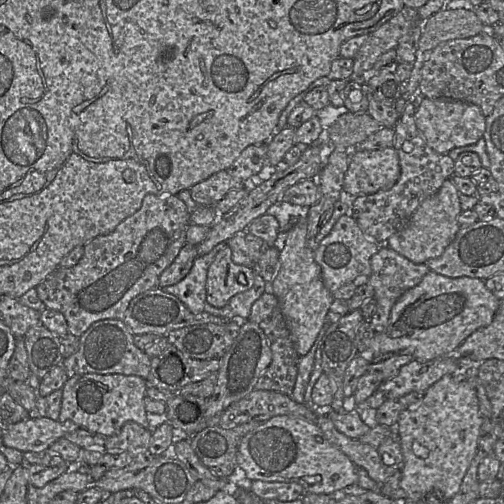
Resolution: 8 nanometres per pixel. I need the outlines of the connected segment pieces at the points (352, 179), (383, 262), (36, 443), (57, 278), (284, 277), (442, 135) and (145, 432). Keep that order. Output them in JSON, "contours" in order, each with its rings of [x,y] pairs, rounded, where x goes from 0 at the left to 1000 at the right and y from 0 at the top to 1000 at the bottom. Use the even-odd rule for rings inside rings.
{"contours":[[[[780,294],[698,298],[681,375],[708,391],[778,373],[794,351],[794,323]]],[[[766,486],[756,488],[738,510],[736,534],[728,558],[742,571],[746,615],[732,637],[744,659],[754,661],[766,653],[784,601],[804,579],[829,565],[853,536],[847,524],[821,522]]],[[[81,825],[58,827],[6,855],[4,875],[12,887],[34,891],[44,899],[81,899],[153,851],[157,845],[143,835],[119,837]]],[[[292,385],[282,407],[266,425],[238,440],[224,460],[185,472],[167,490],[167,502],[159,518],[137,532],[115,530],[105,542],[97,544],[73,569],[77,593],[87,601],[91,611],[113,615],[123,621],[133,637],[135,659],[151,669],[159,669],[185,641],[208,633],[244,633],[256,601],[272,585],[286,581],[298,573],[313,569],[315,550],[355,504],[359,492],[369,482],[369,460],[379,444],[377,423],[369,405],[347,385]]],[[[558,399],[558,413],[581,429],[571,460],[554,458],[552,482],[560,482],[552,536],[538,558],[558,619],[565,631],[591,704],[607,704],[621,687],[665,593],[639,556],[637,532],[623,512],[623,494],[609,470],[613,413]]],[[[841,192],[821,232],[825,250],[845,284],[873,306],[889,306],[905,292],[942,286],[958,272],[964,254],[964,232],[946,208],[893,194]]],[[[250,837],[240,853],[210,869],[208,893],[220,899],[250,895],[266,907],[294,903],[302,857],[270,837]]]]}

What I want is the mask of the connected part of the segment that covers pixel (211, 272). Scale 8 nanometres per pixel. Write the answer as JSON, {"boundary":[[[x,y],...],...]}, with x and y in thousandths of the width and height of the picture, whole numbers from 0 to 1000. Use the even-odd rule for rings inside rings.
{"boundary":[[[448,486],[413,532],[409,593],[425,609],[444,609],[464,585],[496,573],[504,556],[504,534],[462,520],[460,498]]]}

